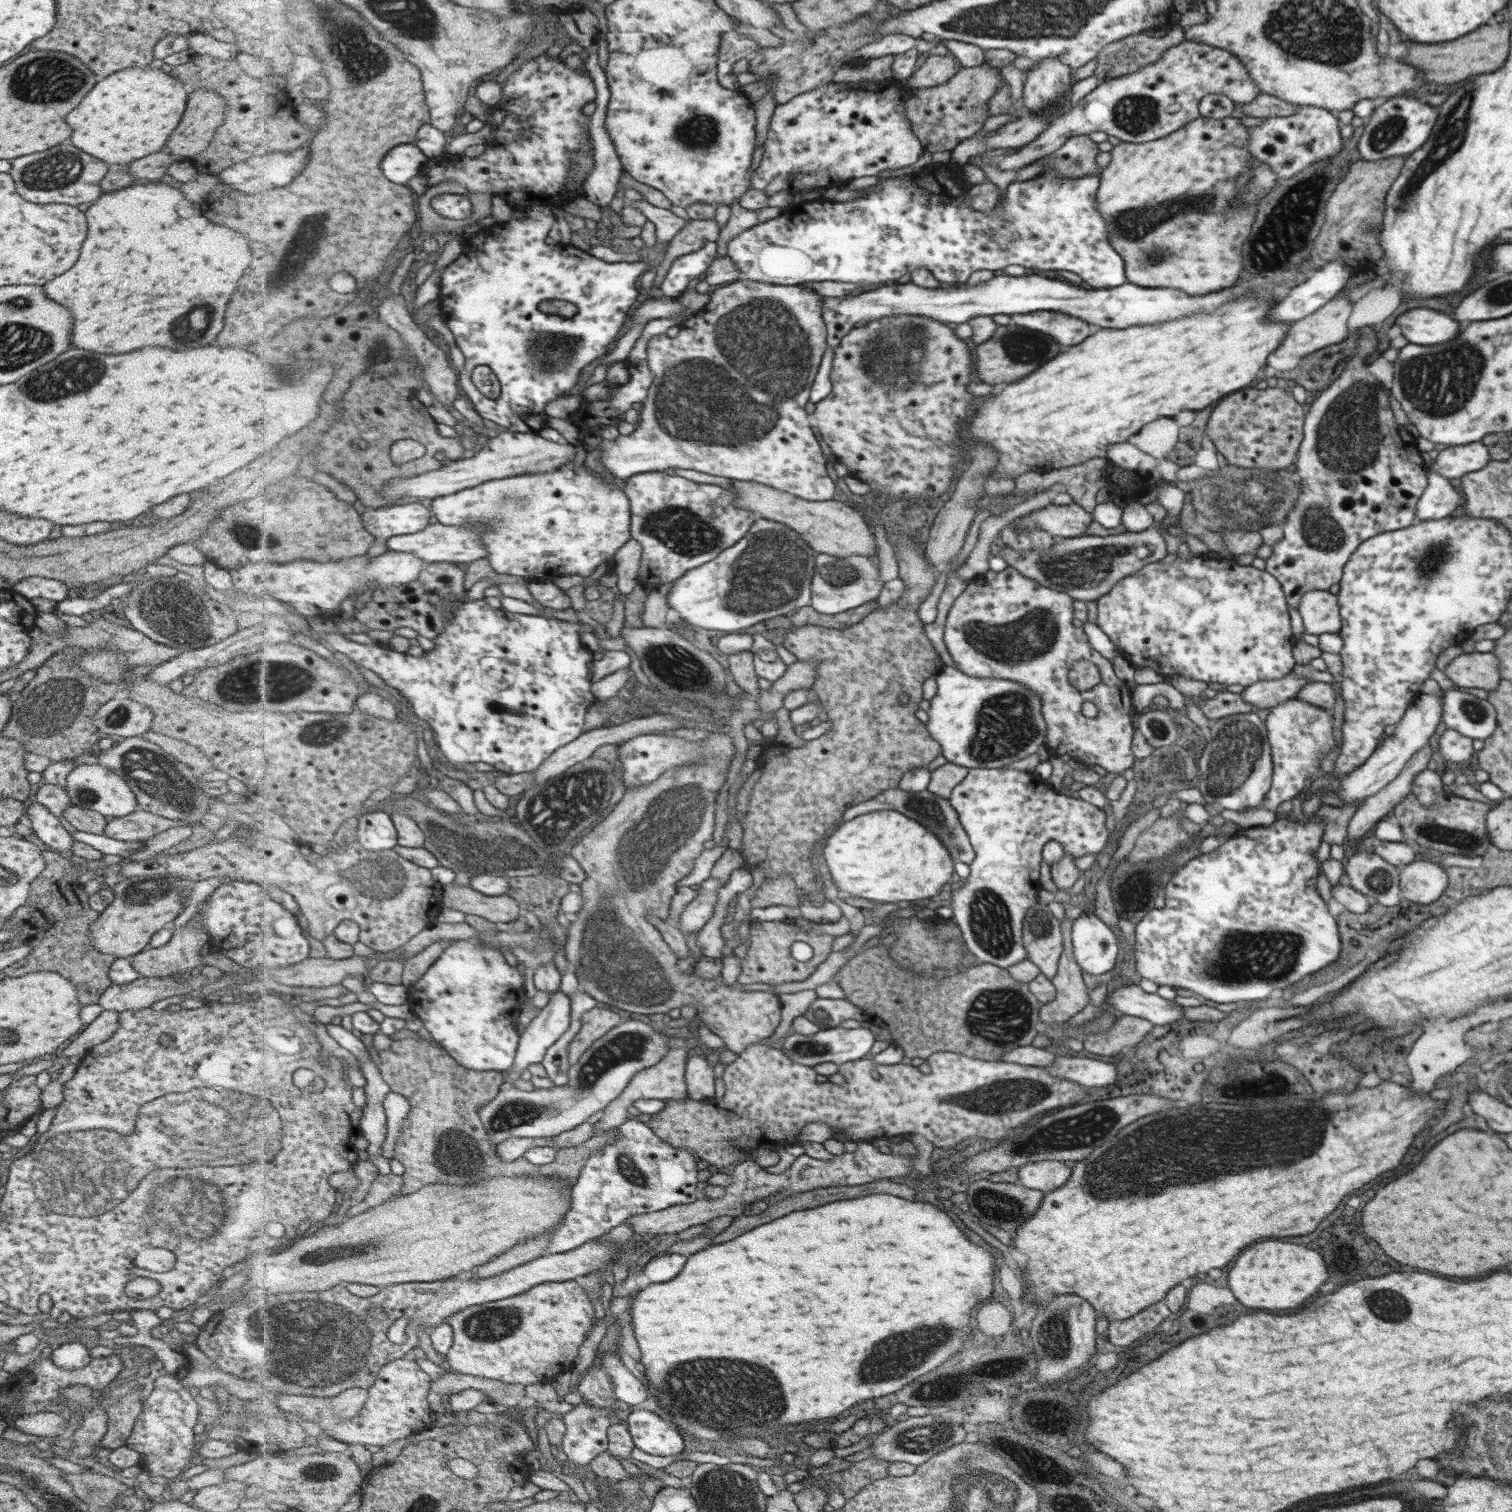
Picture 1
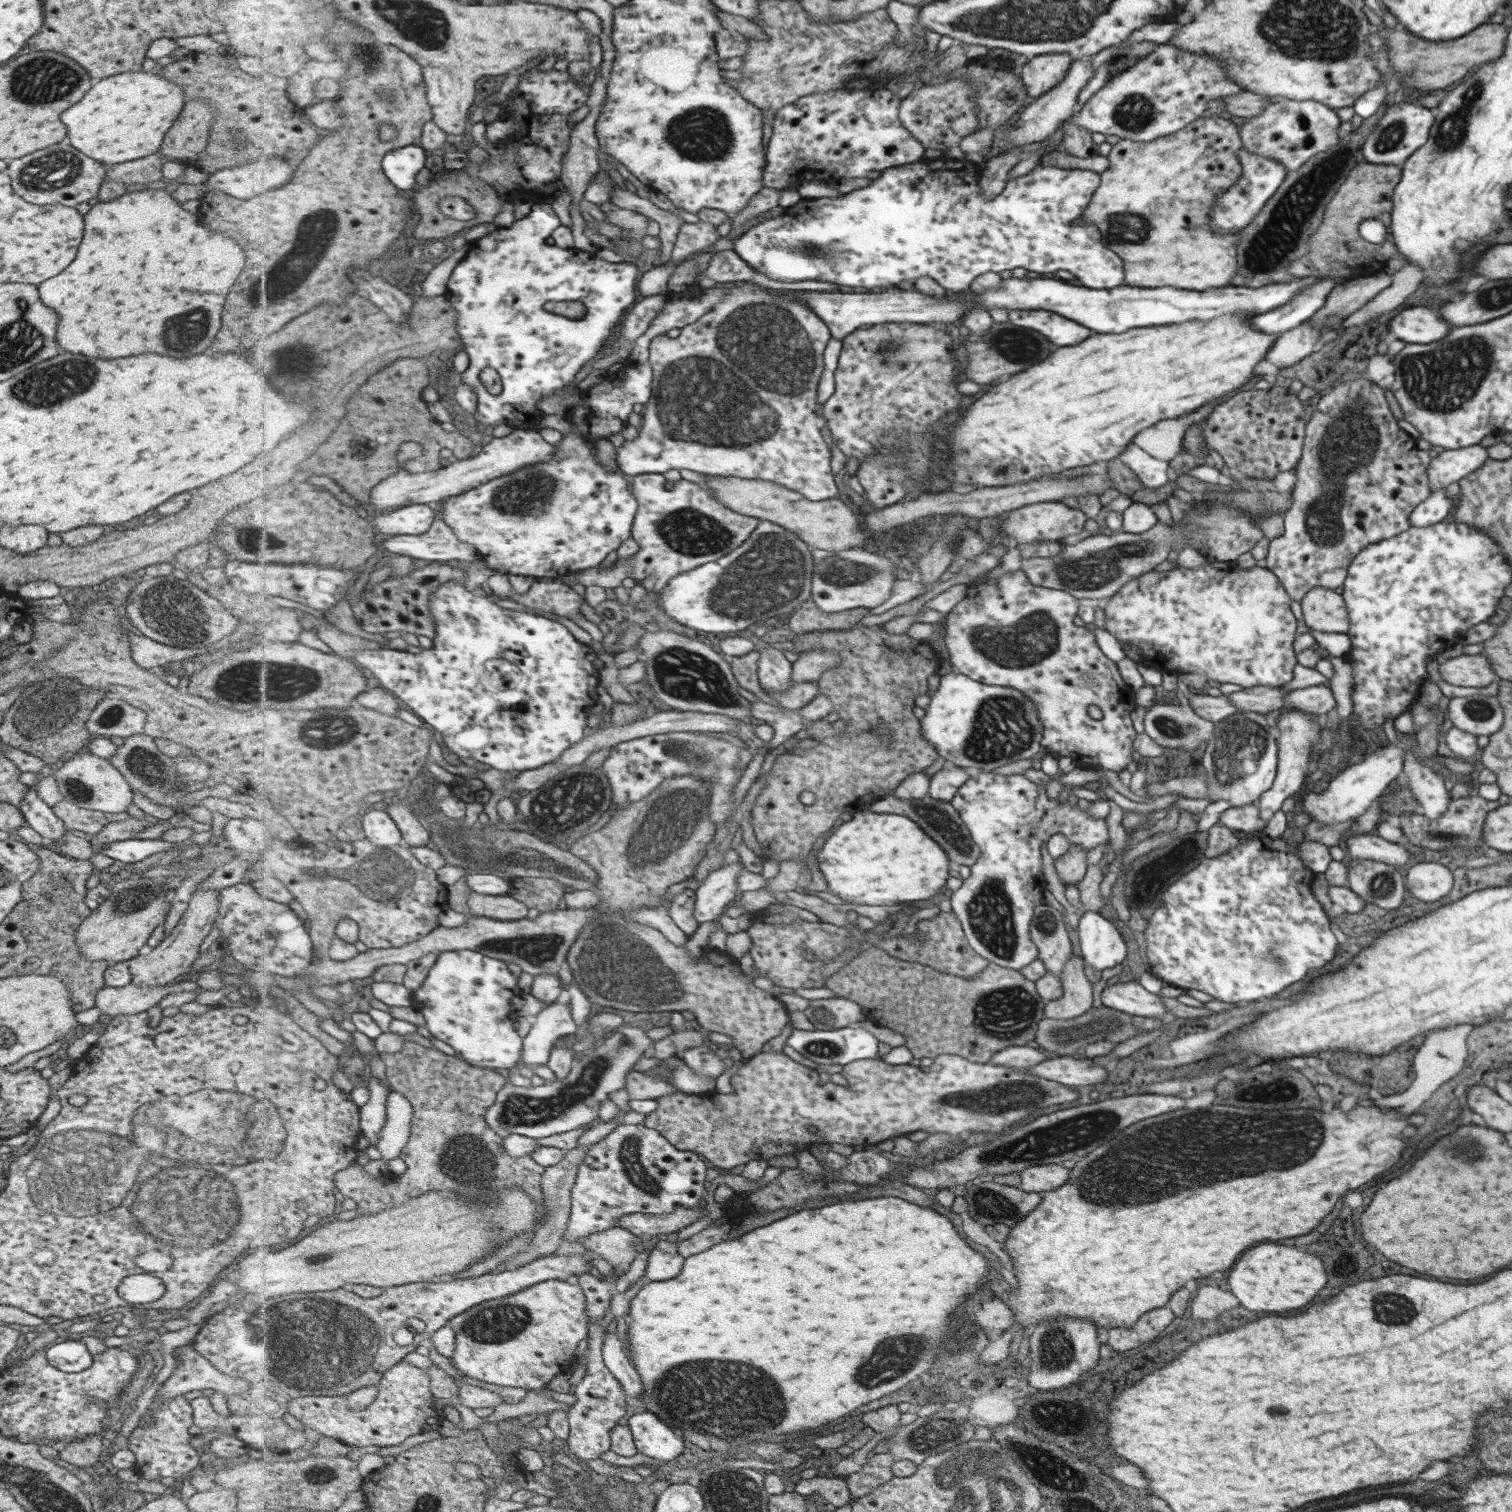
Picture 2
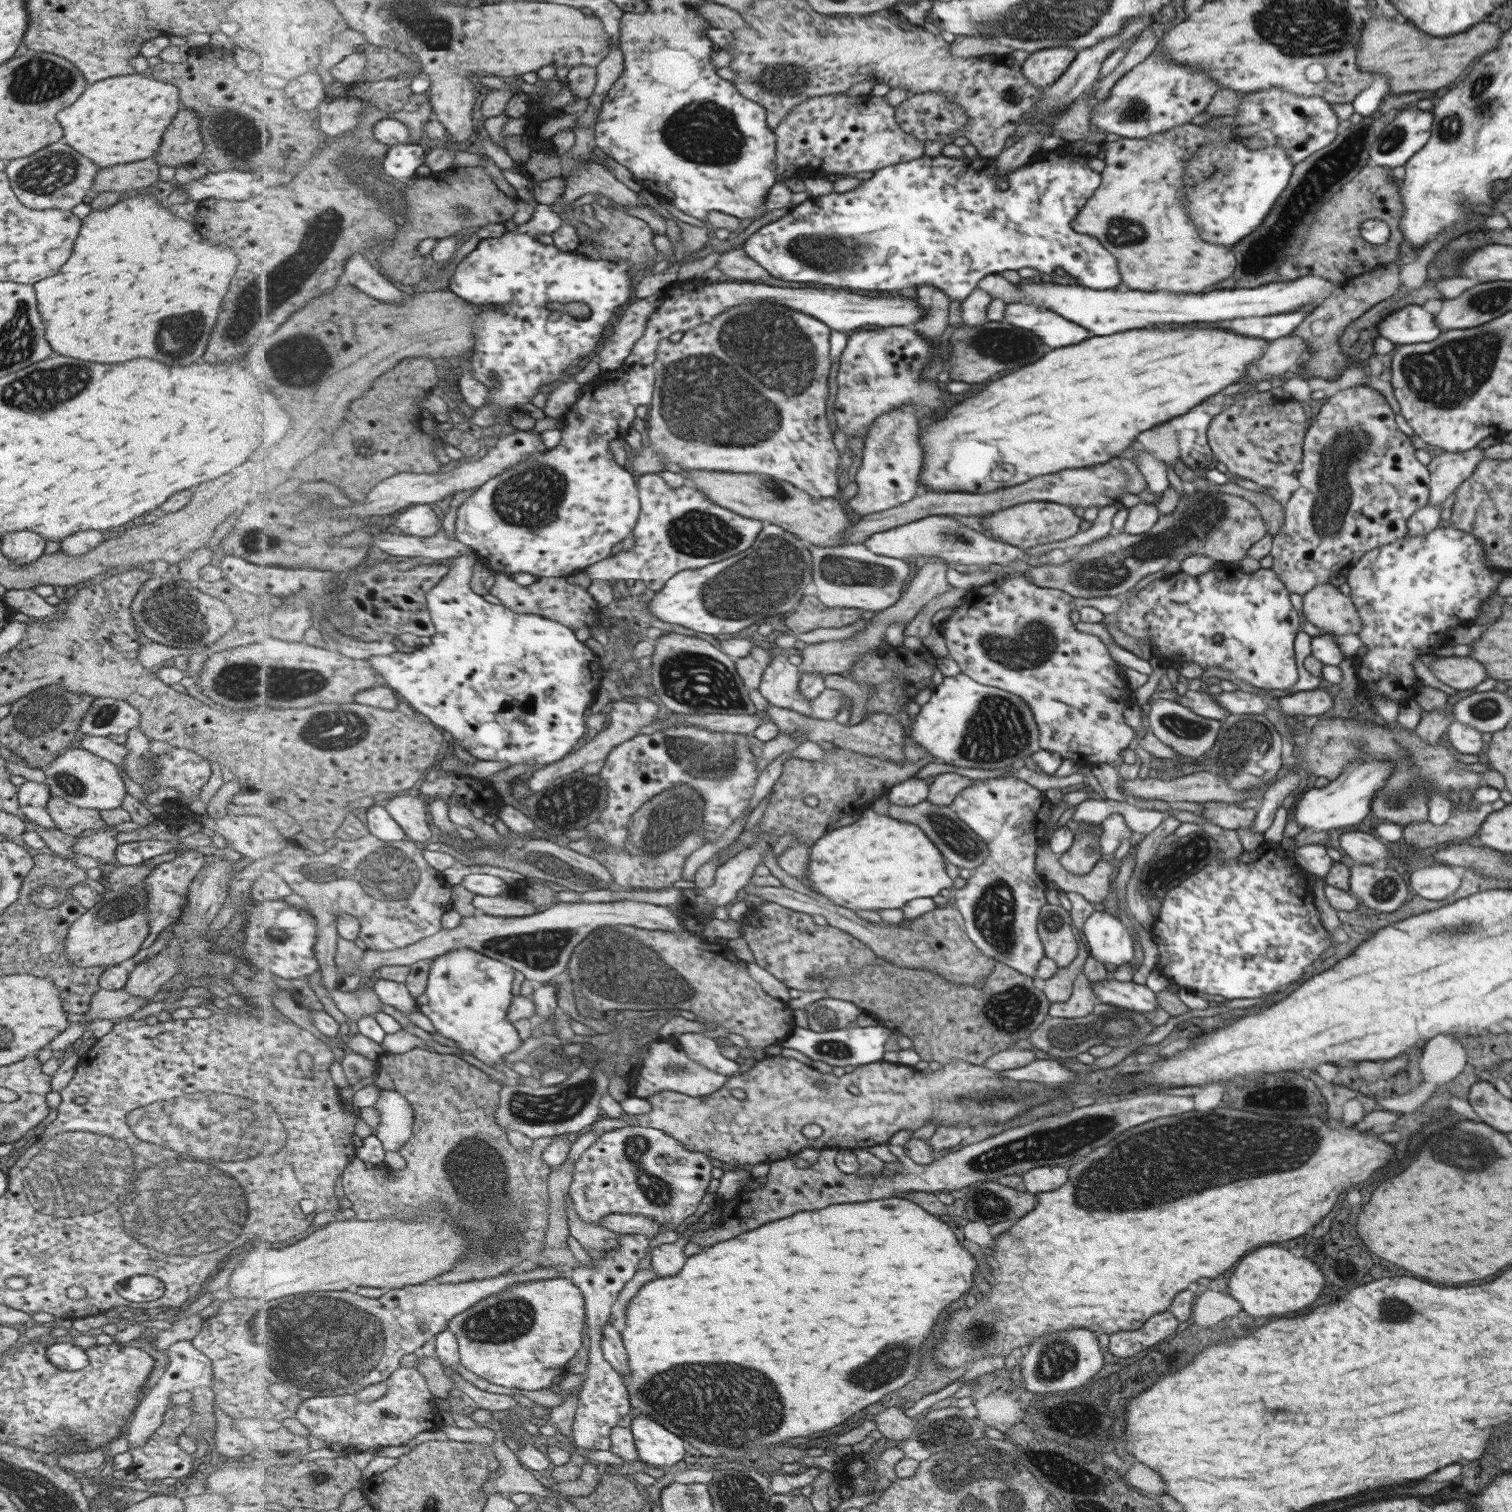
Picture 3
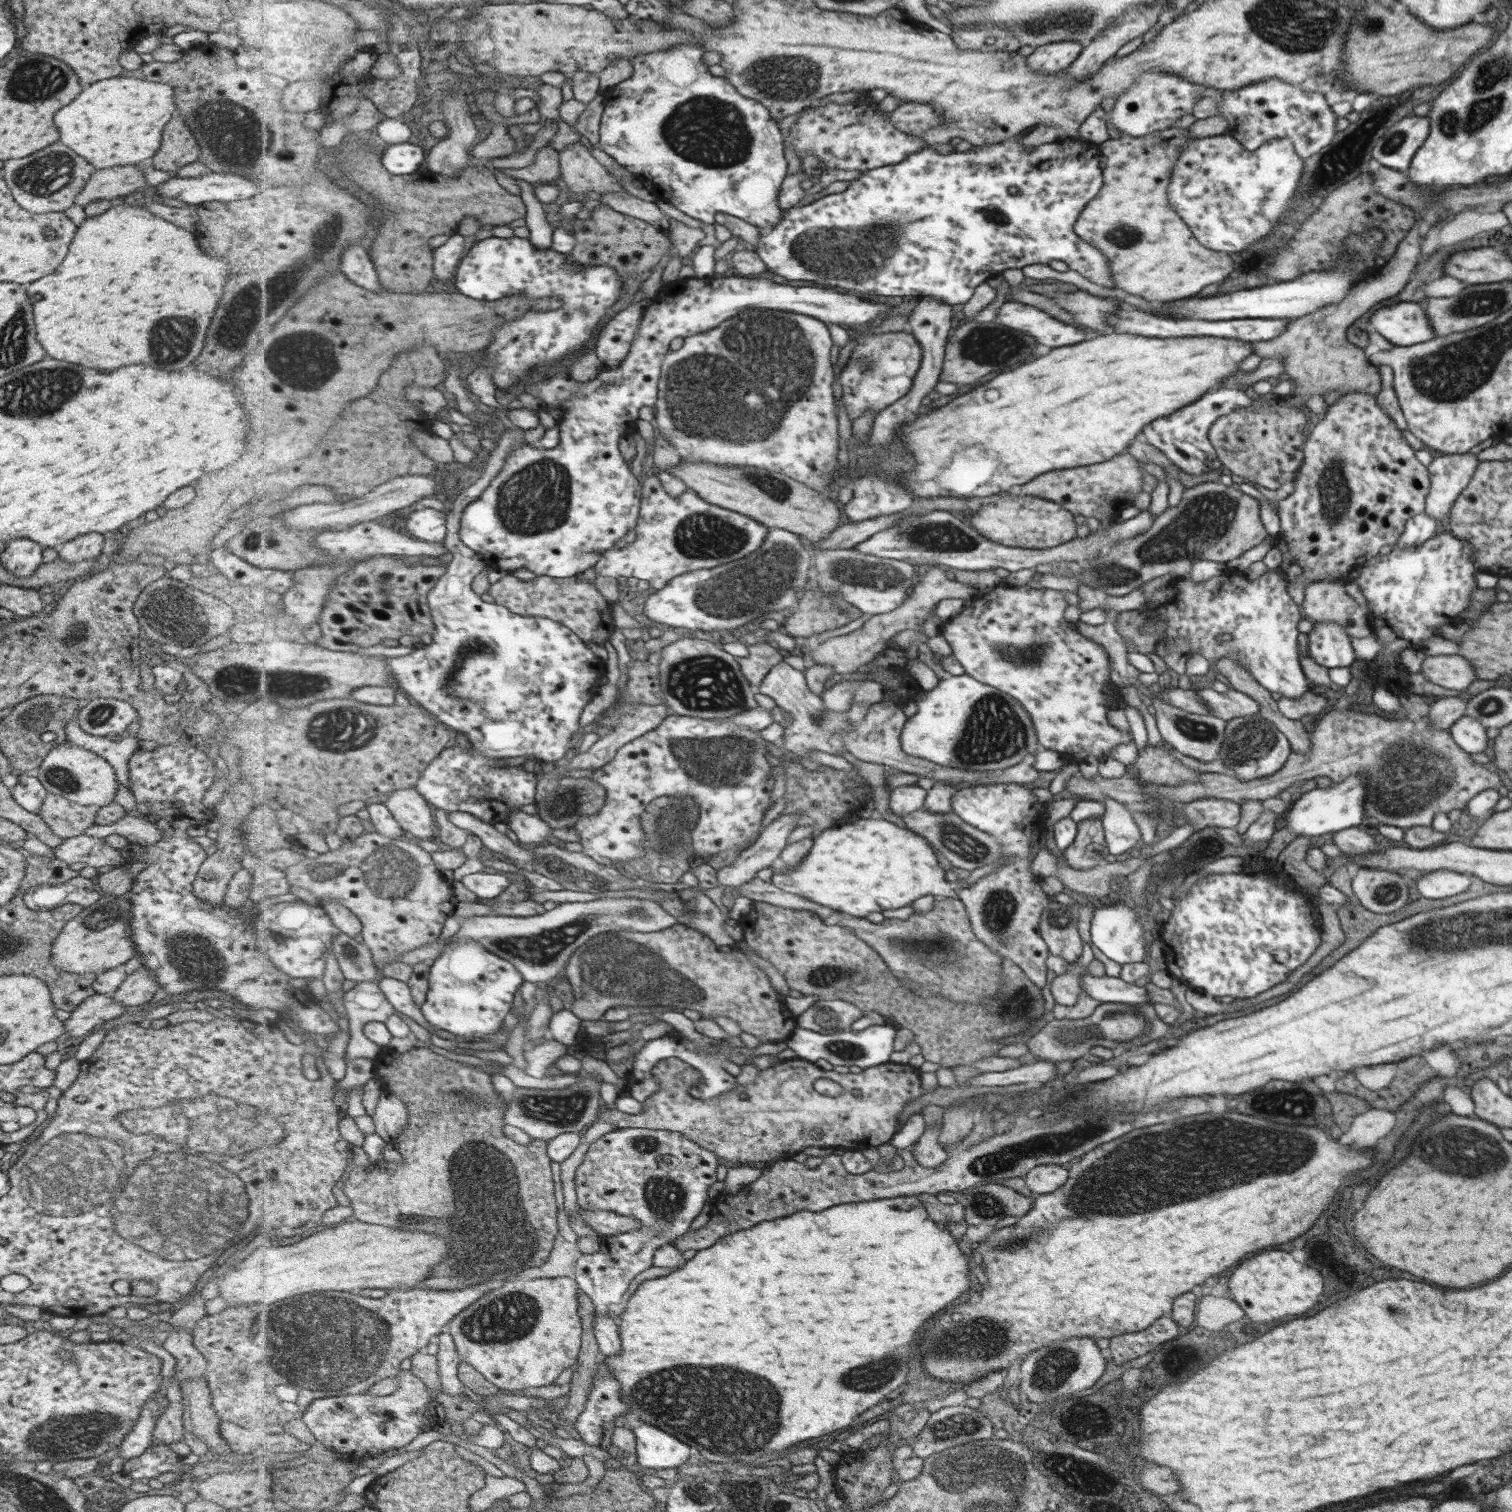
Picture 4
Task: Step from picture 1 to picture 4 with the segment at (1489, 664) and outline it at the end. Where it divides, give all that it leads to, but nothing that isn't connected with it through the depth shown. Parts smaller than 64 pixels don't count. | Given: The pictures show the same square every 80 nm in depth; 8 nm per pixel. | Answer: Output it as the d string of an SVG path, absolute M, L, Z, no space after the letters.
M1458 654L1426 655L1421 674L1432 684L1457 691L1478 679L1471 661Z

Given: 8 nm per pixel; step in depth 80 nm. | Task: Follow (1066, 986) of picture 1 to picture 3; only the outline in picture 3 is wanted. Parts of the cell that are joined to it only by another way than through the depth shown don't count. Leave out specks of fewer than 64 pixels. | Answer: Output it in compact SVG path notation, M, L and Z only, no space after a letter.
M1083 972L1074 981L1072 994L1066 1002L1051 1003L1048 1016L1058 1018L1082 1018L1088 1016L1099 999L1091 988L1091 982Z

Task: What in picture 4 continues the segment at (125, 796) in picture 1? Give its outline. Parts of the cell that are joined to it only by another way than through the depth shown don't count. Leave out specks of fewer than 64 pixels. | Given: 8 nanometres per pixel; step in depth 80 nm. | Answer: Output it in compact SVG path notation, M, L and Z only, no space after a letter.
M68 742L48 752L34 775L48 793L62 795L73 803L99 808L114 802L118 788L114 767L109 762L92 751Z

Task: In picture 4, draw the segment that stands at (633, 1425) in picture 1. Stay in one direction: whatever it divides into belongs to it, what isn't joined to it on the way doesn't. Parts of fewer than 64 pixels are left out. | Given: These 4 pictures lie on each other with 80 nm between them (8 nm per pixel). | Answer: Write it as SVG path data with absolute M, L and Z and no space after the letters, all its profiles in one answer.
M643 1422L635 1429L639 1464L649 1470L683 1467L692 1458L692 1446L664 1429Z

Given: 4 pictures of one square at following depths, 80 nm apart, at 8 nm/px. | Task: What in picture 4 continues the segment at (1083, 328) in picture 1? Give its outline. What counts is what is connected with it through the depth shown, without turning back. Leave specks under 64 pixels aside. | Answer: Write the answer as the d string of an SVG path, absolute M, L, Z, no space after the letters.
M1007 300L997 312L998 323L1004 328L1022 330L1040 344L1050 348L1084 342L1088 335L1079 325L1070 326L1034 306Z

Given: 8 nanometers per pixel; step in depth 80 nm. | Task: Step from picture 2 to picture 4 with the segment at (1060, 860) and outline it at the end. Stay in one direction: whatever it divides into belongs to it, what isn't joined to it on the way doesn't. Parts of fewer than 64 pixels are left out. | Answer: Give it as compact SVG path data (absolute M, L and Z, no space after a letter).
M1100 817L1081 820L1077 825L1075 840L1063 853L1066 864L1076 870L1091 869L1105 862L1110 852L1103 820Z

